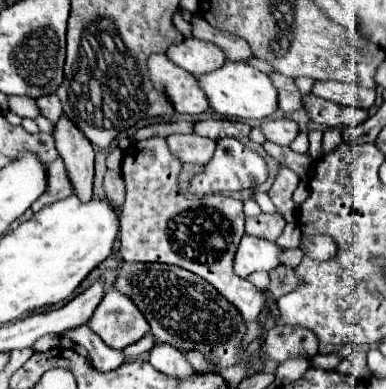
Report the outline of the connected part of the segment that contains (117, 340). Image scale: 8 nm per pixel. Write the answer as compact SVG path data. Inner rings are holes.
M116 289L106 293L106 299L102 299L98 311L94 311L88 327L114 349L124 349L150 333L150 327L134 301Z

